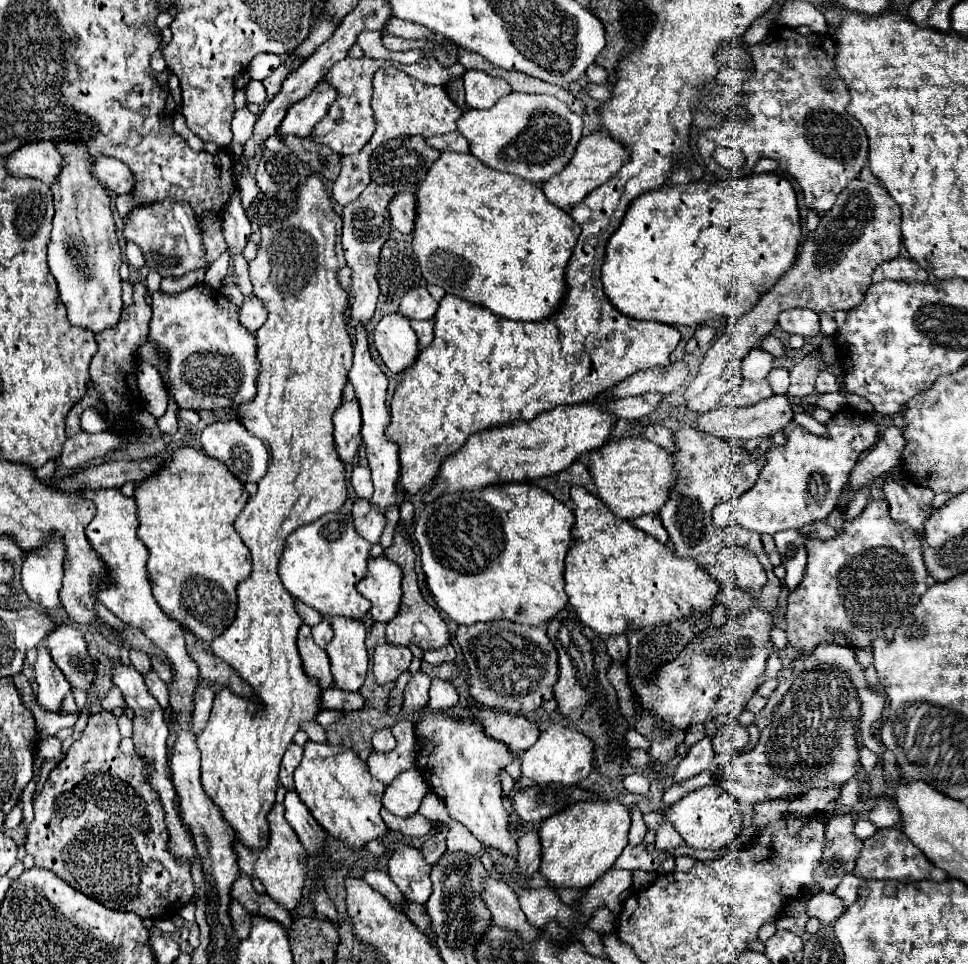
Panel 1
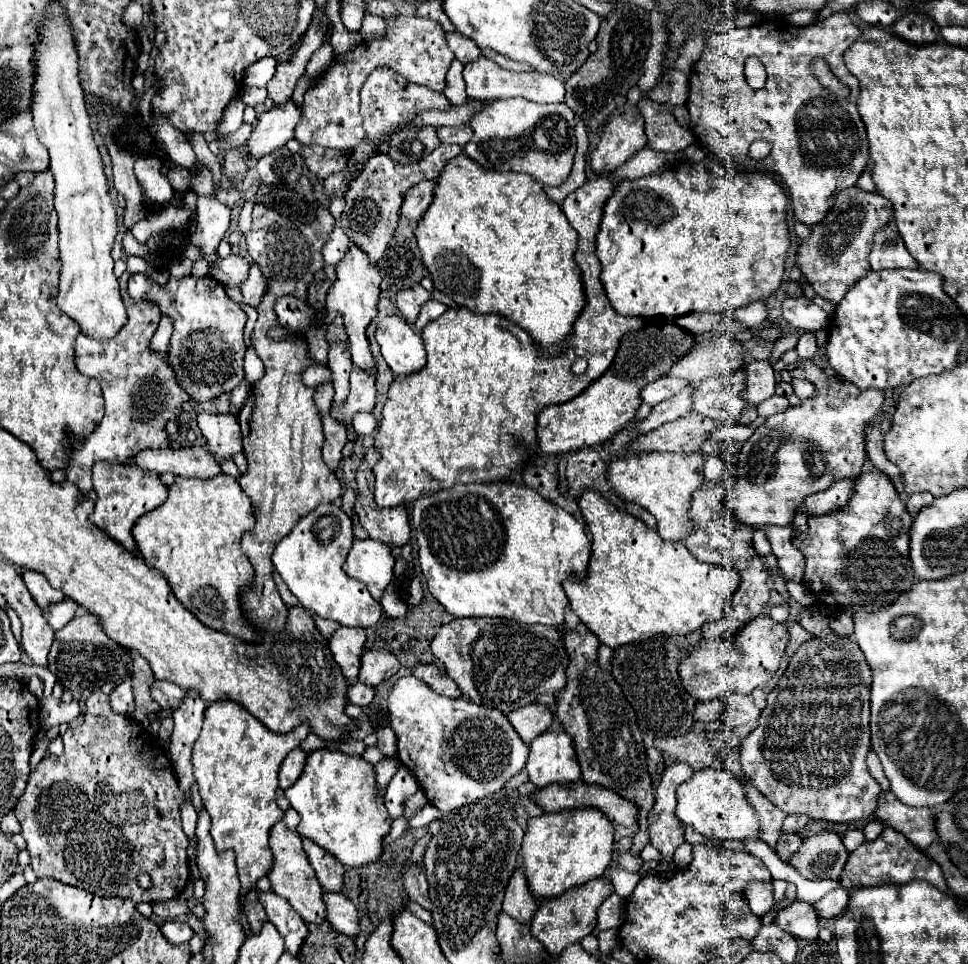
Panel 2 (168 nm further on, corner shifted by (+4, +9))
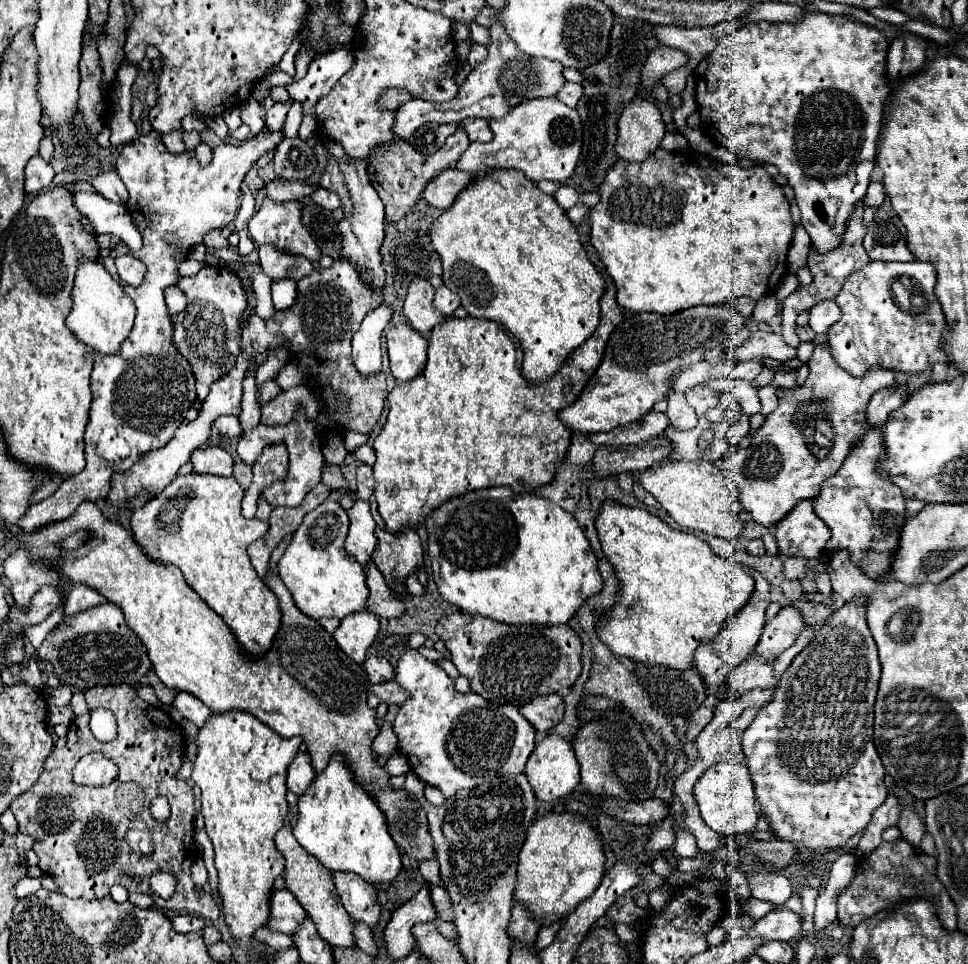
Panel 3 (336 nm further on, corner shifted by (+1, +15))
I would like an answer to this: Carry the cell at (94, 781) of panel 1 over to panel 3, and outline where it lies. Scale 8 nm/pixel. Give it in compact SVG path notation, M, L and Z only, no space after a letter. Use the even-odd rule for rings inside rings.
M131 685L91 687L85 691L85 701L89 711L103 707L115 715L117 737L109 743L101 743L89 731L89 713L75 717L69 725L67 745L53 749L39 781L11 803L19 831L31 835L35 841L33 851L39 855L41 871L49 875L67 897L101 899L109 897L113 885L123 885L129 891L151 895L157 909L187 911L215 921L219 917L217 901L205 891L195 891L189 873L197 859L197 849L193 849L195 807L193 789L183 779L177 779L185 753L181 725L175 723L165 709L145 703ZM91 751L105 753L119 767L119 777L105 789L85 791L77 789L71 781L75 763ZM157 795L167 797L171 805L171 817L165 823L153 821L149 815L151 801ZM121 871L135 873L141 881L133 883L131 877L121 875ZM153 871L171 871L177 875L179 883L171 899L159 899L149 891Z

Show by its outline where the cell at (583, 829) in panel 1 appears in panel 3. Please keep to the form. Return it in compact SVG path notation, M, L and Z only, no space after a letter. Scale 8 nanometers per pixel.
M547 813L527 829L527 839L519 853L515 901L525 905L531 919L541 927L565 919L575 907L591 897L603 877L605 853L599 835L585 817L573 813Z

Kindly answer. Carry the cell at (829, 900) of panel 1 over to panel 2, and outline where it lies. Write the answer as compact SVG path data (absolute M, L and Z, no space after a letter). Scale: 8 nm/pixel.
M792 901L788 907L776 915L776 925L780 925L786 933L802 939L816 939L820 929L820 917L816 917L814 903L808 901Z

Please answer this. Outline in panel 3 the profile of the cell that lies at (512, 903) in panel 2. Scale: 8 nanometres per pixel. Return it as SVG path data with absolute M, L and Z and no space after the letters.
M515 903L511 911L511 923L507 927L507 935L511 941L519 941L521 945L533 945L537 939L539 925L529 917L527 911L523 911L523 905Z

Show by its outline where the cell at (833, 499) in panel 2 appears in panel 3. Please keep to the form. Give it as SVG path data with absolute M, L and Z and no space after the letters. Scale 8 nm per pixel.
M801 501L775 527L777 549L783 557L819 557L830 537L830 529L817 517L811 501Z

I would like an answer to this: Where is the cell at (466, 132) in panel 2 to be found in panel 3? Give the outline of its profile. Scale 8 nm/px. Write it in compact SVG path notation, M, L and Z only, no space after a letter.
M467 119L467 121L463 121L461 125L467 129L471 141L487 143L487 141L491 141L491 137L493 137L487 119Z

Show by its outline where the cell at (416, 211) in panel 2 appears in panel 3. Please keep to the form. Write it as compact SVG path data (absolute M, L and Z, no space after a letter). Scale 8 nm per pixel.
M445 169L435 179L431 179L423 191L427 203L437 209L447 209L453 205L457 195L475 181L475 175L469 175L459 169Z

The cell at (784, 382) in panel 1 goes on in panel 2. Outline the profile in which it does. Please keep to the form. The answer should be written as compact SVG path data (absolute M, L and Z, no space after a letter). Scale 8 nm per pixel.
M750 361L748 363L748 389L744 393L746 405L758 405L760 401L774 395L774 367L770 361Z

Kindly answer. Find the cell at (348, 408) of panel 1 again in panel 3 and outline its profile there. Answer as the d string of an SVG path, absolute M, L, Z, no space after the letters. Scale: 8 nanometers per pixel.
M389 305L375 307L361 323L353 337L353 363L363 377L381 371L381 333L391 321L393 309Z

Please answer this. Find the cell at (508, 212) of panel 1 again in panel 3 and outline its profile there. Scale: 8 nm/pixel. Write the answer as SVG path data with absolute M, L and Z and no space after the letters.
M493 171L485 177L477 177L477 181L471 183L465 191L461 191L457 201L449 209L445 209L445 213L433 223L431 241L433 241L435 251L443 259L443 283L449 289L453 289L453 293L457 293L461 297L461 305L465 307L465 311L475 319L491 319L491 321L501 323L505 329L509 329L519 339L521 349L523 349L521 371L523 371L523 377L527 377L527 381L531 381L533 385L541 385L541 381L555 375L555 371L559 371L567 363L567 357L595 333L595 329L599 325L599 313L601 313L599 301L605 293L605 277L589 261L585 245L581 243L573 223L565 217L565 211L557 205L557 201L551 195L545 195L543 191L539 191L535 183L531 185L531 181L523 173L519 173L519 171Z

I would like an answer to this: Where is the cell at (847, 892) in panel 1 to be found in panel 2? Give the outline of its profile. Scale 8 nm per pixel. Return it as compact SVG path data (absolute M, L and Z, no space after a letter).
M838 887L834 891L830 891L828 895L824 895L818 903L816 903L816 909L818 909L818 915L824 917L824 919L830 919L830 917L836 917L840 913L844 913L846 909L846 903L848 903L848 891Z

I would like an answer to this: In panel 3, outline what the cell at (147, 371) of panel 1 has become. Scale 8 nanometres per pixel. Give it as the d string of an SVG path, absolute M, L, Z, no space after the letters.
M221 415L215 419L215 429L223 435L223 437L239 437L241 435L241 427L239 427L239 419L235 415Z

